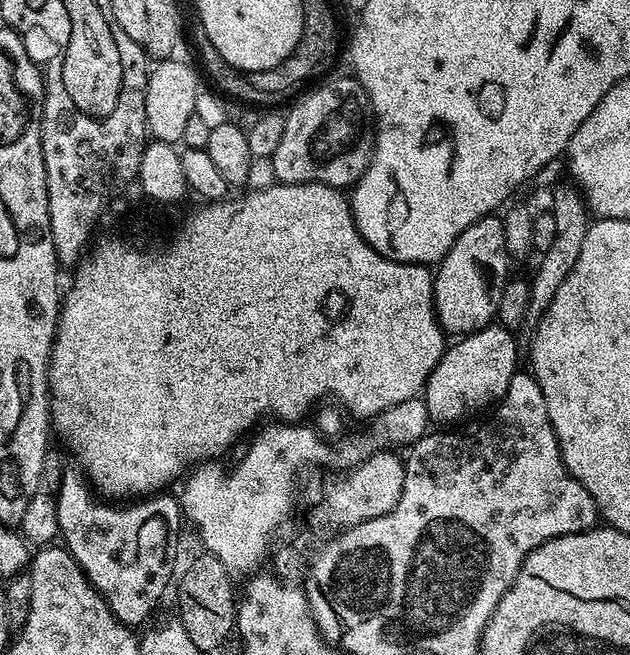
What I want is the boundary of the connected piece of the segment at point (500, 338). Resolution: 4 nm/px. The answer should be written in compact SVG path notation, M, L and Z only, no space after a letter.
M499 323L469 332L456 345L445 347L444 357L424 384L422 403L436 420L464 420L483 408L491 409L508 392L510 378L518 371L515 335Z

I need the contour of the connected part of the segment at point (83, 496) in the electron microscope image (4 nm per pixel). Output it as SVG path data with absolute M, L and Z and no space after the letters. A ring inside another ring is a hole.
M75 471L65 474L64 481L60 484L60 492L56 496L59 535L76 559L76 564L104 595L104 601L108 603L113 614L124 624L137 626L136 624L142 623L159 606L160 599L168 588L168 579L172 576L172 559L176 556L176 539L180 536L181 501L177 497L175 500L168 496L169 494L153 494L129 503L132 504L129 508L111 508L108 505L111 503L94 495L83 471Z

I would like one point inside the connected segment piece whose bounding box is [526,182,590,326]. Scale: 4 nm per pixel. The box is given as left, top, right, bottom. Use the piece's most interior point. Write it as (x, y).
(571, 216)

